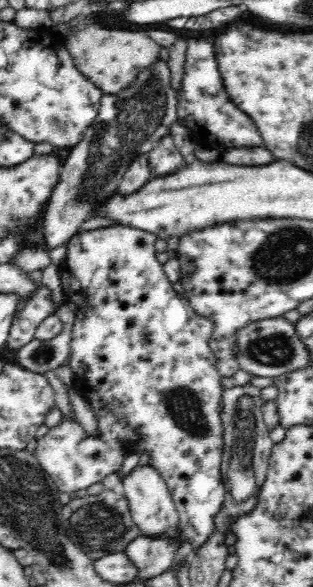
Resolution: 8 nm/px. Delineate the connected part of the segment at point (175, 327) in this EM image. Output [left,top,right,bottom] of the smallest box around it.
[34,223,228,549]

